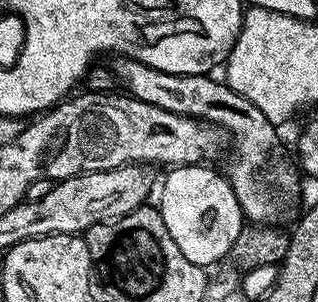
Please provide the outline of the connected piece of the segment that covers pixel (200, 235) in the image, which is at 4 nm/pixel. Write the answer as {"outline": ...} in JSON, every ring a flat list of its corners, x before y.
{"outline":[[204,164,178,165,170,168,165,182,160,182,161,218,171,231,171,239,191,263,202,267,216,266,230,256,230,249,238,238,243,226,239,199,235,199,235,191,229,186,228,176,216,173]]}

